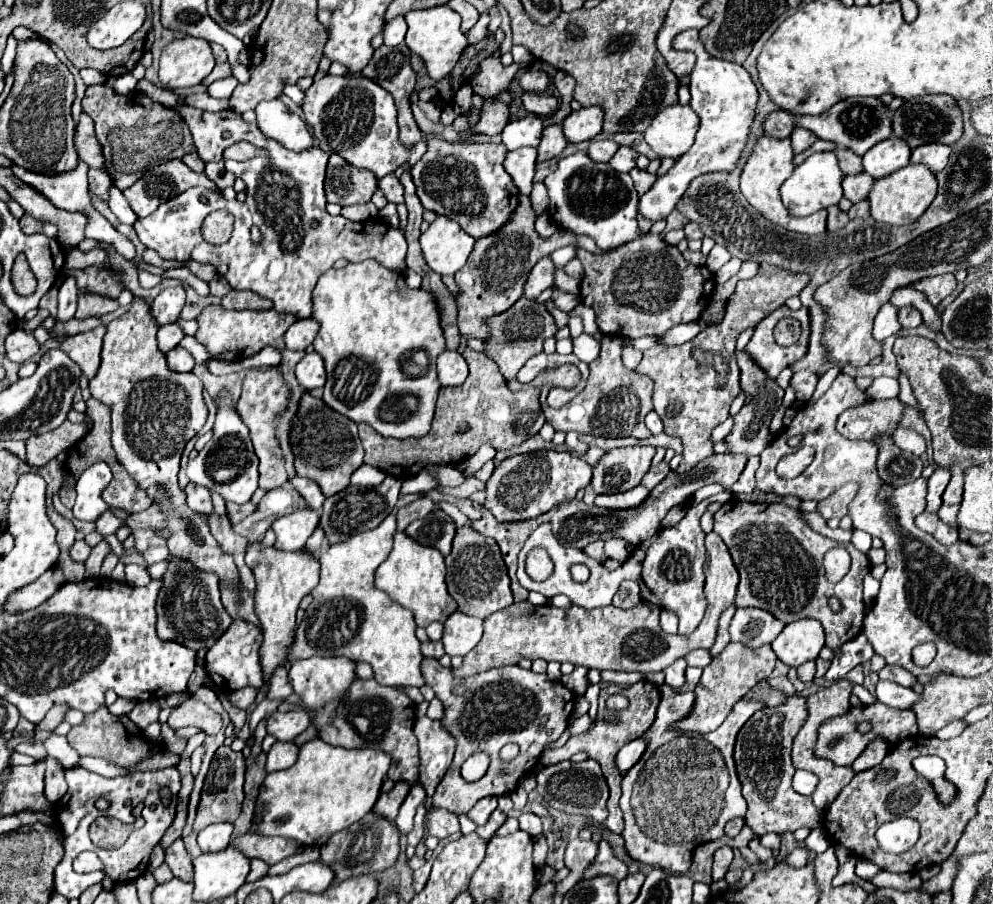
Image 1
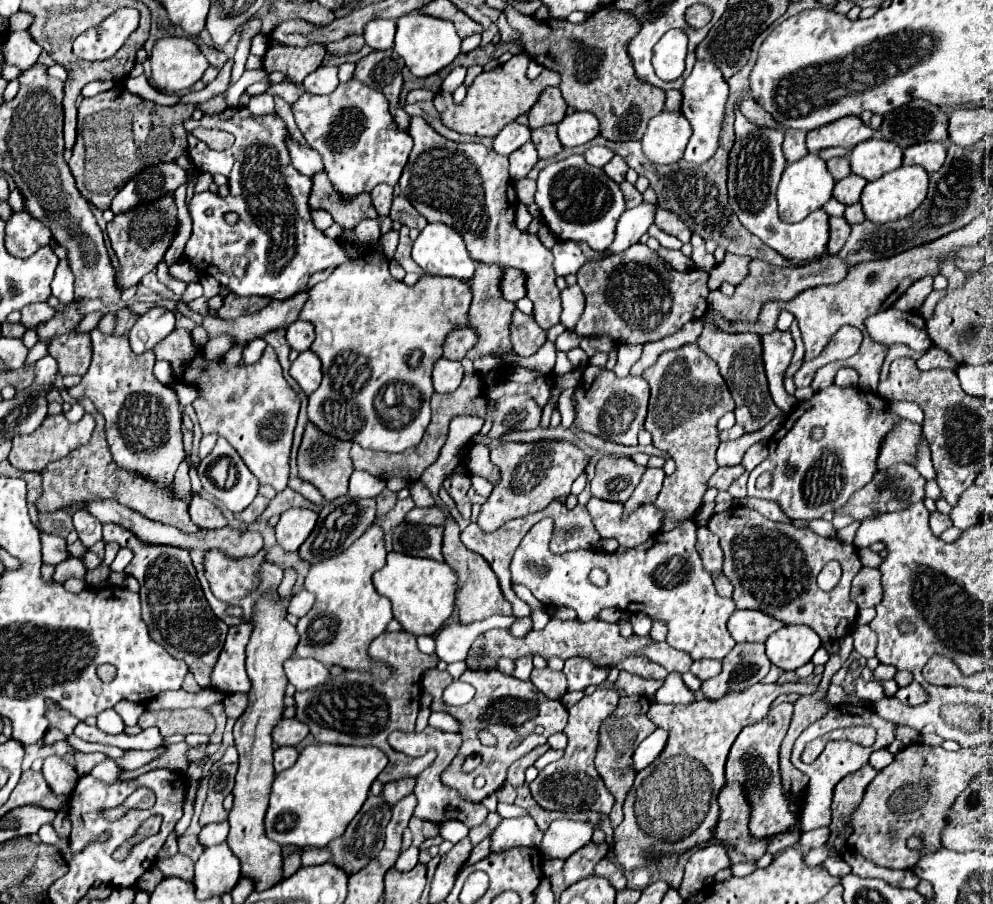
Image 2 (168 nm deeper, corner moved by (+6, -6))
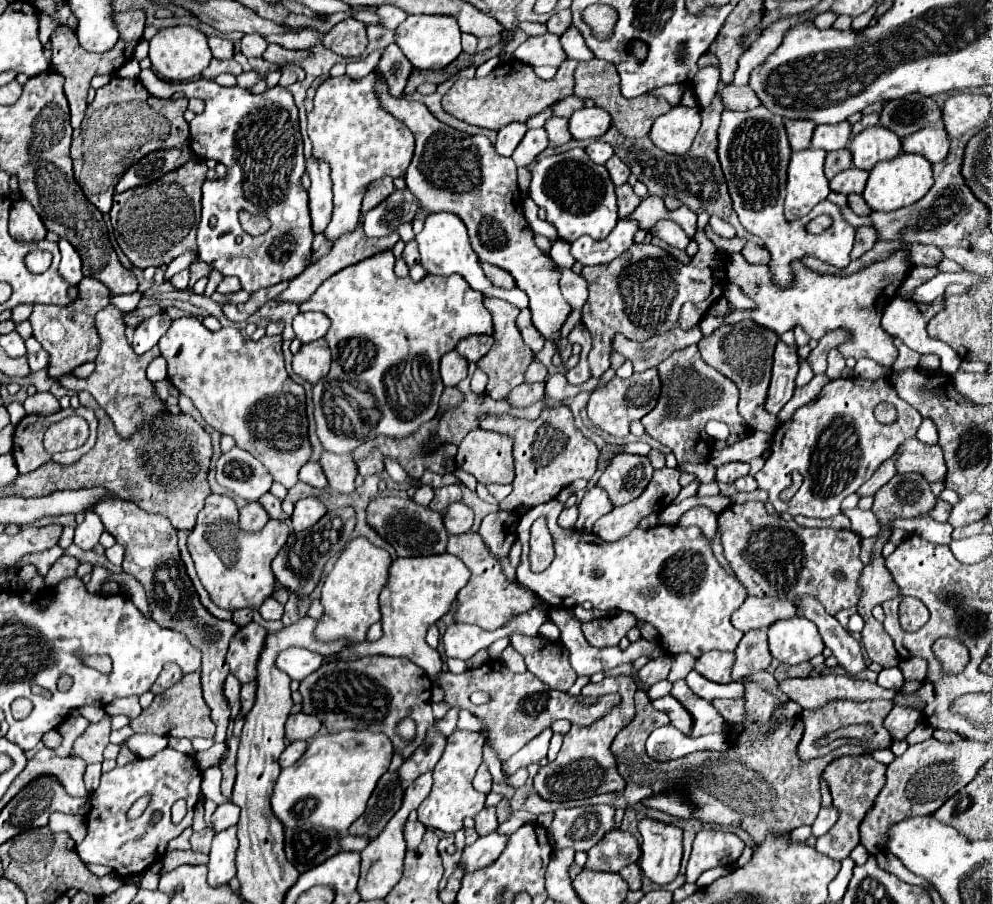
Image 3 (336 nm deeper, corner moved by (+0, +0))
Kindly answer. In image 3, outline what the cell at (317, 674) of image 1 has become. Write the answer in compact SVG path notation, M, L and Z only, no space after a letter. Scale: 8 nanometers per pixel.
M290 648L278 654L276 666L292 680L304 680L308 674L316 672L322 666L322 656L306 648Z

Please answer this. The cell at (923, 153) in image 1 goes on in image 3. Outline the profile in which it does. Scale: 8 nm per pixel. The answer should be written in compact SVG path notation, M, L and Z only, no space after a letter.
M934 126L934 128L918 130L910 134L910 138L902 138L902 150L912 152L912 154L922 154L924 158L928 158L934 164L946 158L948 142L950 140L948 140L946 130L940 126Z

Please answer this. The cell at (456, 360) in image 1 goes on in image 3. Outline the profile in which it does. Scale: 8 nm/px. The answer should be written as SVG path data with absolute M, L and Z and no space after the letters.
M452 350L442 356L440 374L442 374L444 386L456 386L460 380L468 376L468 362L456 350Z

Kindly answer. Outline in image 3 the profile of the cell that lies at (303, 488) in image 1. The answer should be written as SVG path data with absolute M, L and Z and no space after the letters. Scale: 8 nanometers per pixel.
M306 462L302 468L300 468L300 480L314 486L314 488L324 488L328 482L326 482L326 476L322 472L322 466L320 462Z

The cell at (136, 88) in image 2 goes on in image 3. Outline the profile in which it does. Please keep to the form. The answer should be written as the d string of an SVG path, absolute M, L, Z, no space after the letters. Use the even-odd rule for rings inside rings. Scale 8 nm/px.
M142 70L140 80L146 90L158 98L170 98L180 92L188 99L204 100L206 108L202 116L190 122L190 148L199 158L218 160L228 168L224 178L204 182L202 186L198 258L224 276L236 276L250 294L302 274L310 260L314 232L310 226L308 192L300 182L306 162L302 154L298 108L292 94L282 86L252 94L240 86L224 88L206 78L166 82L152 70ZM240 208L246 208L250 214L266 216L272 222L270 230L258 238L246 236L238 222Z

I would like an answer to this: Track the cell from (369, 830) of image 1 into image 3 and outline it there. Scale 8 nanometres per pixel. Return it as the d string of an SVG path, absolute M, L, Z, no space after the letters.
M386 772L378 780L378 786L368 800L366 812L350 826L348 832L356 836L368 836L370 840L376 838L390 818L400 810L404 790L406 784L398 778L398 772Z

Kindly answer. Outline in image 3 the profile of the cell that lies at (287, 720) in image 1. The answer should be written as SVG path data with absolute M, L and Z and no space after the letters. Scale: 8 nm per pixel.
M298 712L298 714L292 714L286 722L286 738L290 742L294 740L310 740L312 736L318 734L322 722L312 716L312 714L304 714L304 712Z

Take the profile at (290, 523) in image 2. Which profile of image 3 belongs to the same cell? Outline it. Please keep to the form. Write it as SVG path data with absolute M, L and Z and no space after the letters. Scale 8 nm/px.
M302 498L296 502L294 506L294 514L292 514L292 530L300 532L306 528L312 528L324 514L326 514L326 506L318 500L318 498Z

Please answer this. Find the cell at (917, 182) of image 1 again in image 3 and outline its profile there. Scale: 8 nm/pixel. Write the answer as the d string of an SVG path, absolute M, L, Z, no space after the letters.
M900 152L896 158L882 160L870 170L870 178L866 182L866 190L862 192L862 196L872 210L890 212L890 210L898 210L898 208L918 202L932 188L932 184L934 184L932 164L920 154Z

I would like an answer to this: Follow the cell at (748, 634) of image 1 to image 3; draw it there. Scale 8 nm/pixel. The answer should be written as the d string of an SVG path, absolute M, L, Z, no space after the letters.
M748 596L744 604L732 614L732 624L742 630L754 630L754 628L768 628L776 620L782 618L794 618L798 614L798 608L792 602L786 602L782 598L752 598Z

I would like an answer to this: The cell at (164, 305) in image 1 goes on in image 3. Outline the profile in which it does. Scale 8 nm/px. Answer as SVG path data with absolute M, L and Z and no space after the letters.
M158 314L158 316L152 316L148 320L144 320L136 332L134 332L134 342L132 342L132 348L136 354L144 354L148 352L150 348L154 348L158 344L158 340L166 334L166 330L170 328L172 320L168 318L168 314Z

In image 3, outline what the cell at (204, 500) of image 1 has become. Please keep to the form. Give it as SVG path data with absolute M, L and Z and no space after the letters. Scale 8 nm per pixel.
M210 494L206 498L206 506L198 512L196 526L190 530L186 542L196 574L210 600L224 610L258 610L262 602L274 592L276 578L270 570L270 564L286 542L288 532L290 528L284 522L270 518L262 530L256 534L246 534L238 524L236 502L226 494Z

